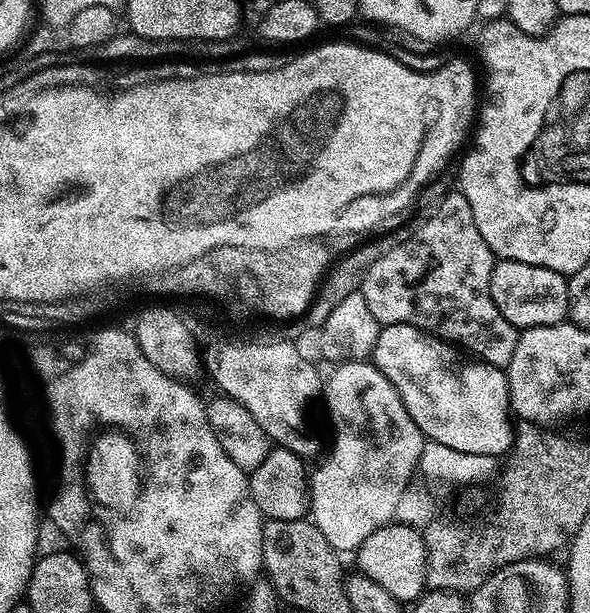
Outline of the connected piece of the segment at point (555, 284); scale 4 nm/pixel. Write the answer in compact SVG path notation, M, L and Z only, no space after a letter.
M495 260L490 280L492 303L519 329L561 325L567 320L570 311L570 283L563 274L548 267L536 267L532 263Z

